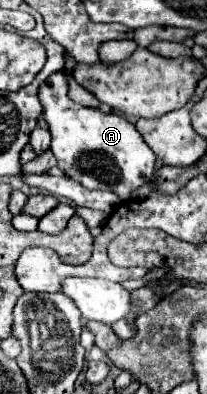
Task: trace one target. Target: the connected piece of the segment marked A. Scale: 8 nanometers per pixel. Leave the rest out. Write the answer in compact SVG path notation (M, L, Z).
M64 70L50 74L46 78L46 82L40 86L38 90L38 98L44 110L44 118L48 122L50 134L52 134L52 144L50 150L56 156L56 166L72 180L80 182L84 188L88 190L110 190L114 192L120 200L130 200L130 194L144 186L152 174L154 174L154 154L152 150L146 146L146 142L142 140L142 136L138 134L138 130L134 128L132 122L128 122L124 116L120 114L104 114L98 108L88 108L88 106L80 106L78 102L68 98L68 74Z

